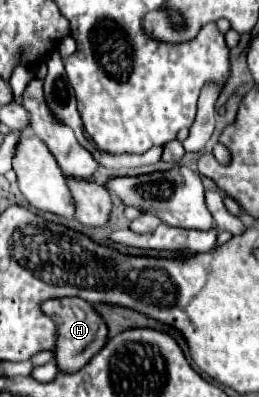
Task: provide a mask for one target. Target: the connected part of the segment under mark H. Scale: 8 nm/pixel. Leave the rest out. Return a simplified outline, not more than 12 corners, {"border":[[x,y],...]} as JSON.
{"border":[[78,297],[46,299],[54,361],[80,371],[104,347],[102,317]]}

